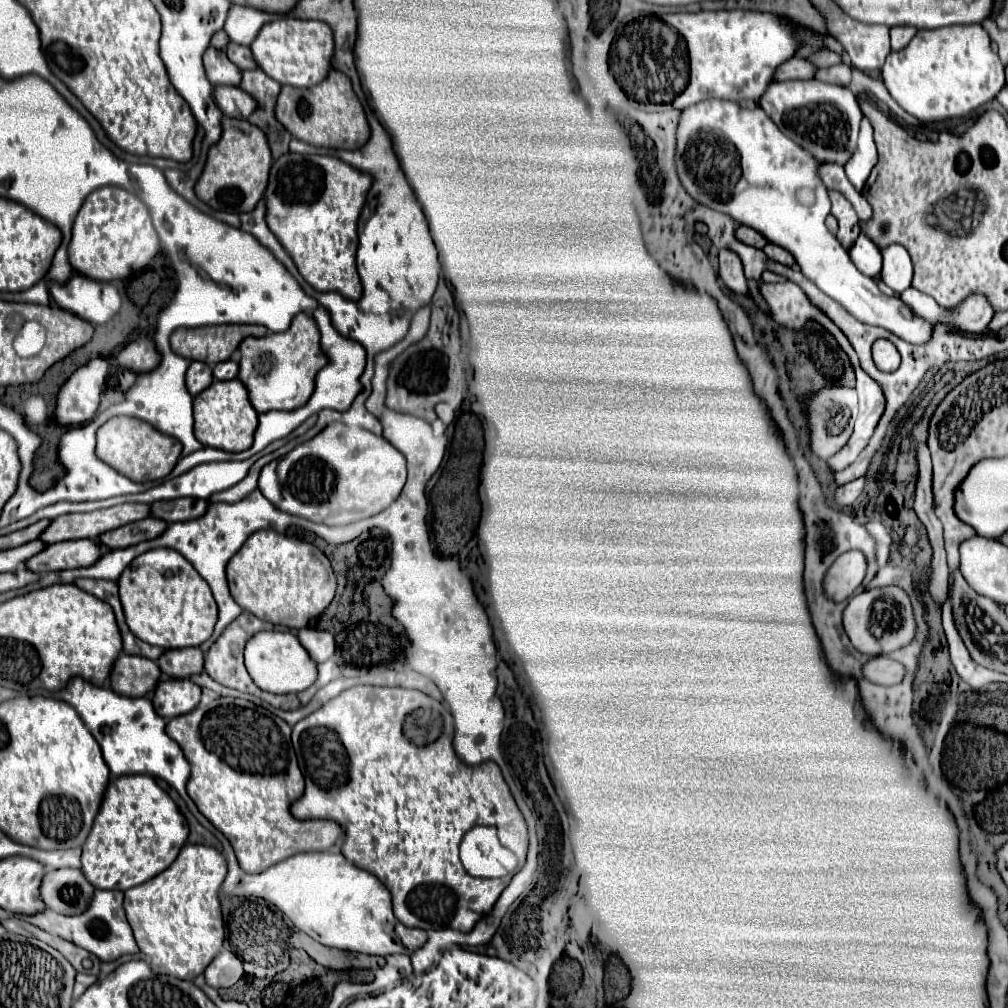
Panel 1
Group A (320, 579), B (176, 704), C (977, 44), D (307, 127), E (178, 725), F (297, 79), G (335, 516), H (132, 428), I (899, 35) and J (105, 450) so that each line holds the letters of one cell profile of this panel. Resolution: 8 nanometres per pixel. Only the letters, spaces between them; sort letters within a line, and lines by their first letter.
A
B
C
D
E
F
G
H J
I

